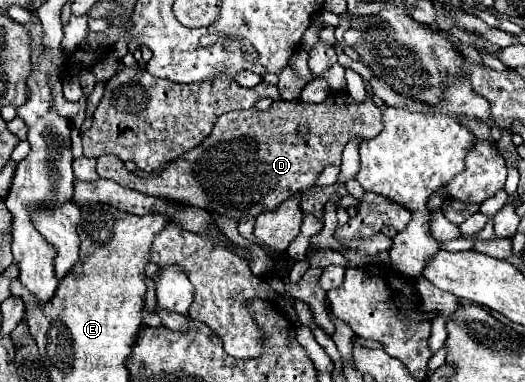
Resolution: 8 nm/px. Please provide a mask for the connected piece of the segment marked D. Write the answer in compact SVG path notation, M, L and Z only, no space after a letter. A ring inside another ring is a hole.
M334 92L328 96L326 102L312 104L312 106L304 106L298 100L292 100L292 102L278 100L266 112L258 112L250 108L250 110L236 110L236 112L222 114L216 120L210 136L206 136L202 144L198 144L190 152L184 152L174 162L170 162L162 170L162 174L156 174L152 178L140 178L134 172L128 172L124 168L124 162L112 154L98 158L98 174L126 188L134 188L142 194L178 200L182 204L192 204L226 218L234 218L234 220L240 220L246 216L256 218L258 214L274 210L290 194L312 188L326 166L340 166L342 150L346 142L350 140L350 136L362 136L368 140L378 136L382 128L384 128L382 110L370 98L364 104L356 104L348 94L338 92L338 102L336 102L336 92Z

